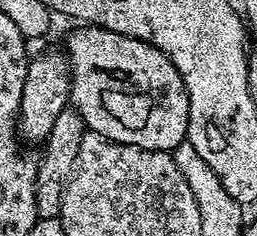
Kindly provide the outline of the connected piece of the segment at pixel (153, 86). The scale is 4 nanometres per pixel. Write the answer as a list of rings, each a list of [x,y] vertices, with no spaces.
[[[80,25],[77,26],[77,28],[77,31],[68,39],[66,58],[68,60],[70,78],[72,80],[70,103],[82,117],[85,128],[94,133],[98,133],[102,137],[106,137],[115,143],[125,143],[126,145],[134,145],[135,147],[141,147],[142,149],[150,149],[151,151],[167,151],[170,153],[179,145],[179,143],[185,142],[188,133],[188,94],[186,93],[184,82],[178,73],[178,69],[174,69],[174,65],[166,55],[159,51],[154,45],[143,43],[134,37],[126,37],[125,35],[119,35],[113,31],[107,31],[101,27],[93,27],[91,25]]]

